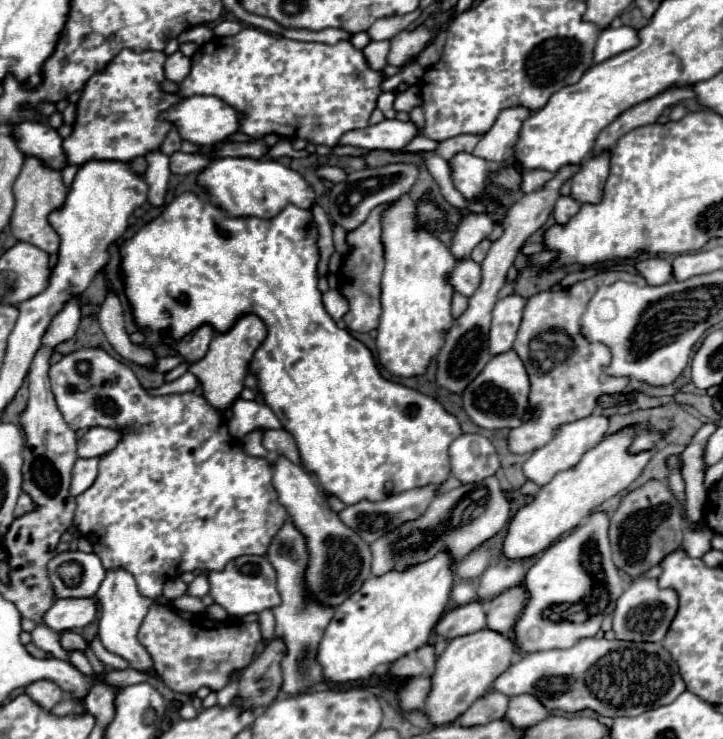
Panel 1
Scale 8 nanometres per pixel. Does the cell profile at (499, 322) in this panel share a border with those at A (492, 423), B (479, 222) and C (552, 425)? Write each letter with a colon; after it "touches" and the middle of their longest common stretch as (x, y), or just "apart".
A: touches (503, 351)
B: apart
C: touches (519, 324)

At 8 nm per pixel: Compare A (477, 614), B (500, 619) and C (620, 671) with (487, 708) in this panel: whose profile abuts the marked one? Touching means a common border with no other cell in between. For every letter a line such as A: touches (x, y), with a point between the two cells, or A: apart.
A: apart
B: apart
C: touches (500, 692)

